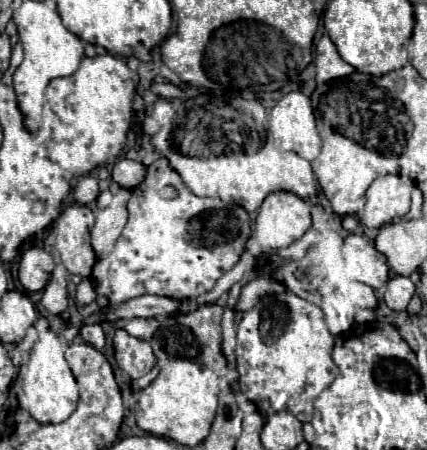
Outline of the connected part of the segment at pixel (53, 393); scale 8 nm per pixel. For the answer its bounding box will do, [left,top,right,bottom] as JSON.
[17,331,79,423]

